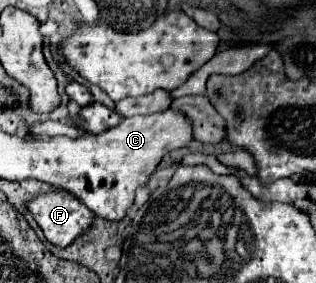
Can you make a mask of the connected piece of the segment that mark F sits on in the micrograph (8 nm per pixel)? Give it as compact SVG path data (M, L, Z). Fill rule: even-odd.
M51 191L43 197L31 199L25 203L25 209L43 229L45 239L61 249L85 235L95 221L95 213L65 191Z

